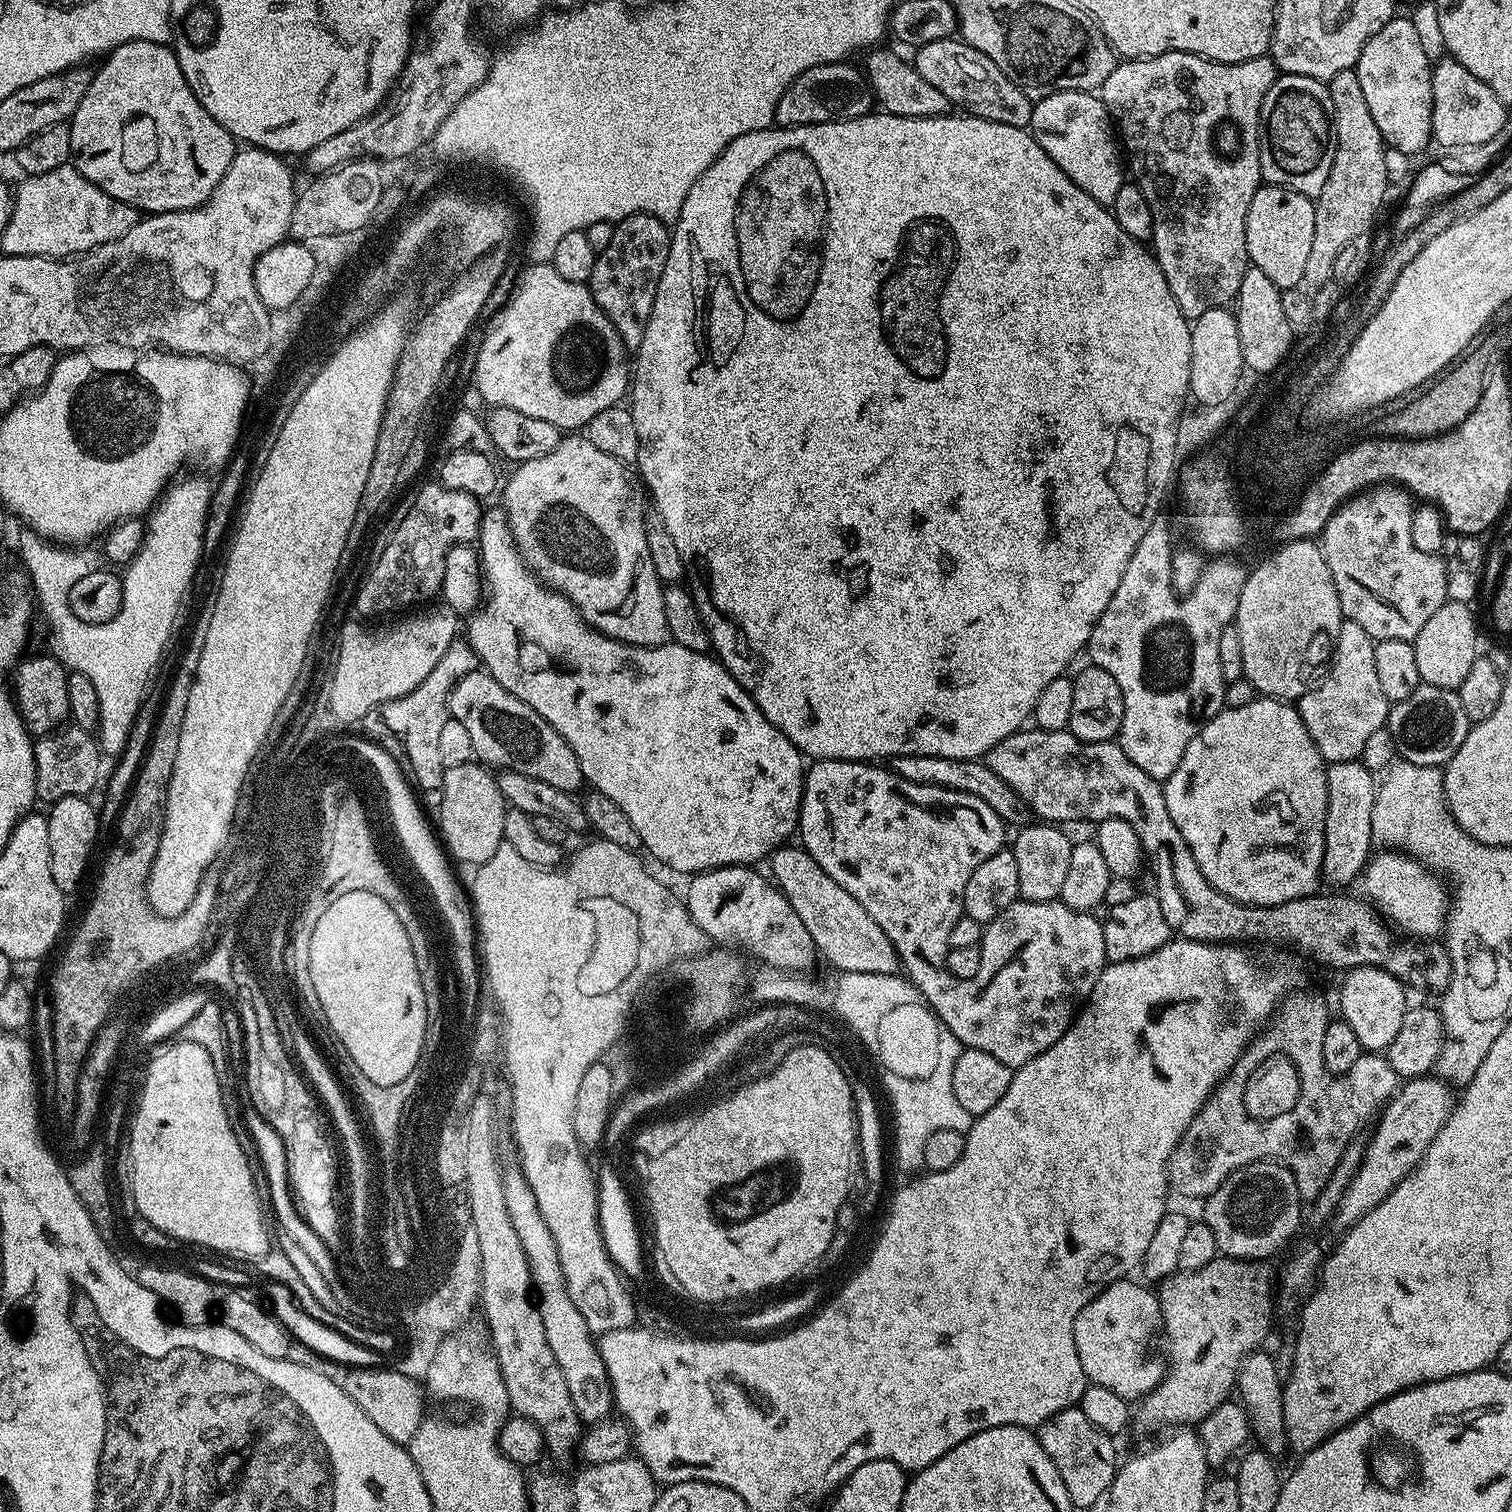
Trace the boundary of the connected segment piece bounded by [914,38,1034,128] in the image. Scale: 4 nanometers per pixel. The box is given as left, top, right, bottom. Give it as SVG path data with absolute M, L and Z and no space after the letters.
M959 38L926 42L919 45L915 52L914 63L918 74L922 74L934 90L946 94L946 98L961 113L990 122L1002 122L1006 126L1029 127L1033 100L1018 90L1018 86L1014 86L1014 82L1010 82L1010 78L1006 78L1006 74L1002 74L990 58L986 58L986 54L974 50Z

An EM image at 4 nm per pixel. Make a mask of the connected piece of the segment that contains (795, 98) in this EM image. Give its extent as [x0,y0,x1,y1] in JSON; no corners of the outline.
[775,62,874,128]

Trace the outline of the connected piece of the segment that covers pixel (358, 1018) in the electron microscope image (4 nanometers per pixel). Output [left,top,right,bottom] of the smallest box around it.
[309,892,427,1086]

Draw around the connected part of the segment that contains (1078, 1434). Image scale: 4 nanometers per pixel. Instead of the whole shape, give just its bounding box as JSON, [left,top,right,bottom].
[1038,1406,1118,1509]

